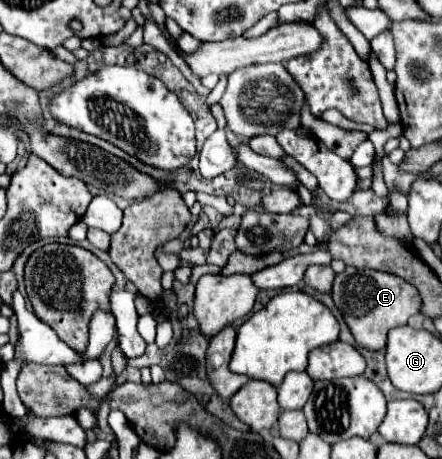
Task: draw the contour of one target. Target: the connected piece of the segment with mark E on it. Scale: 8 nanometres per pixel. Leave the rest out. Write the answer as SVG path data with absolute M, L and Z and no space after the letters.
M346 266L342 274L336 274L332 298L336 308L342 312L354 340L368 350L384 348L388 330L404 326L408 318L420 310L420 294L412 284L386 272L360 270L354 266Z

